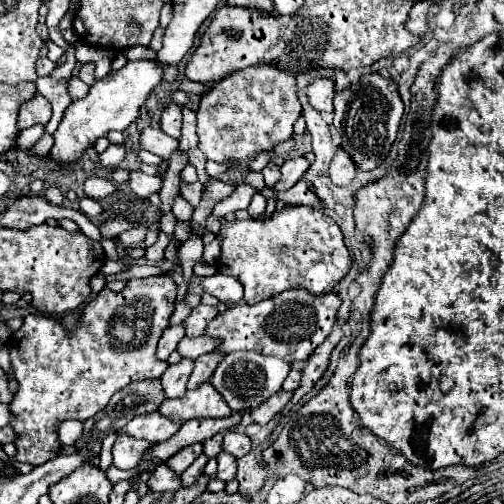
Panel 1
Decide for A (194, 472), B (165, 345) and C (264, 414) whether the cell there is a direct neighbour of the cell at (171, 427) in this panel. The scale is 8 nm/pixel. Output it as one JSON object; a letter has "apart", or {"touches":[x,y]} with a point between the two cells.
{"A":"apart","B":"apart","C":"apart"}

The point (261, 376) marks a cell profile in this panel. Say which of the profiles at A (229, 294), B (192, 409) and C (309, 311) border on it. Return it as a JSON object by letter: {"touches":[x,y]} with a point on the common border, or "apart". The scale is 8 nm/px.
{"A":"apart","B":{"touches":[221,395]},"C":{"touches":[261,353]}}

